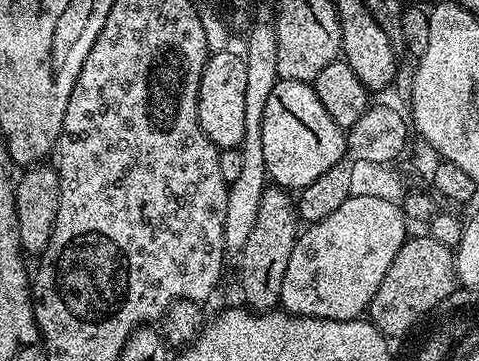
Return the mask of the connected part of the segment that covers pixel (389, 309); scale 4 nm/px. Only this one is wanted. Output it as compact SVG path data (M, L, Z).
M431 234L413 235L395 254L386 277L368 303L367 319L386 338L404 336L416 324L416 312L428 312L442 303L458 286L455 253Z

